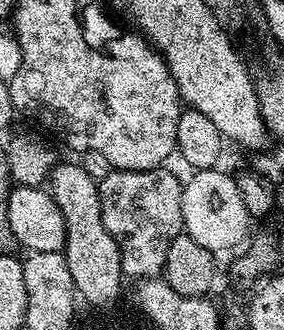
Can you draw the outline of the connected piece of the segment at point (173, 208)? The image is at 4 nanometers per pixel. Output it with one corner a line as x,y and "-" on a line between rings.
159,167
145,169
144,171
128,171
127,169
109,170
106,178
98,181
98,194
104,227
108,227
108,235
116,239
116,247
120,251
122,272
127,278
154,279
166,268
168,247
172,247
172,239
184,232
182,227
182,186
174,173
169,173
169,168

